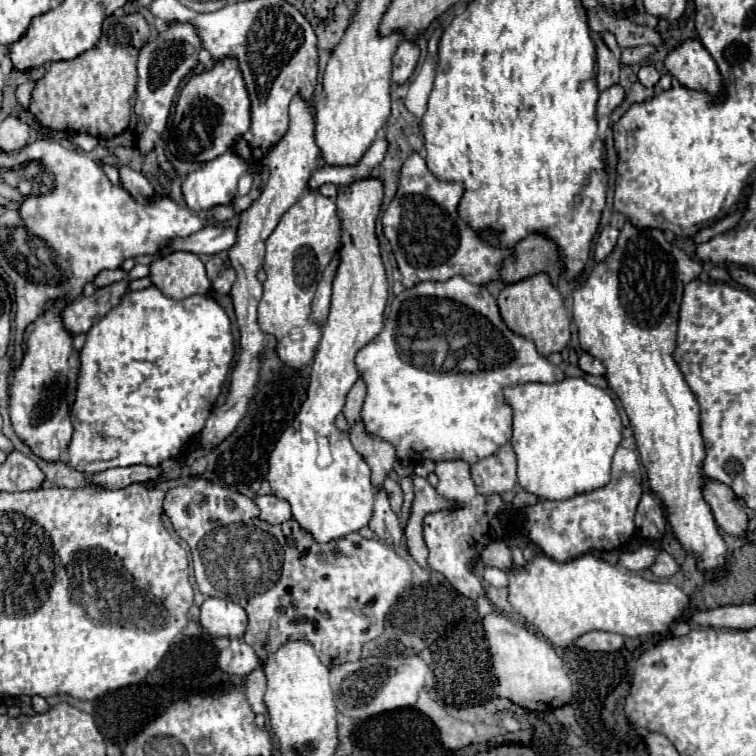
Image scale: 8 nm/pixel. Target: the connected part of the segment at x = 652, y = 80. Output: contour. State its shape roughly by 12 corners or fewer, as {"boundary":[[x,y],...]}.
{"boundary":[[640,66],[638,80],[652,88],[660,80],[654,66]]}

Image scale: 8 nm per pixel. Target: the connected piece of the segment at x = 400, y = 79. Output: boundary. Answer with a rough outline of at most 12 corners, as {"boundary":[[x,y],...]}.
{"boundary":[[402,40],[392,60],[394,82],[404,84],[416,68],[420,48]]}

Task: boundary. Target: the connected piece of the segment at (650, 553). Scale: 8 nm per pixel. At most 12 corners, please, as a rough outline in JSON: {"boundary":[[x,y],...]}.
{"boundary":[[642,546],[636,552],[622,552],[620,566],[632,572],[650,568],[656,548]]}

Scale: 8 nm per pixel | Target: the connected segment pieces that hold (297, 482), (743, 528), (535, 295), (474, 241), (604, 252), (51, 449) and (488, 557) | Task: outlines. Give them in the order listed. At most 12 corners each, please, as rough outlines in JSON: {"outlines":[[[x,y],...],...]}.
{"outlines":[[[380,178],[338,194],[340,268],[308,398],[270,454],[272,494],[316,542],[374,512],[334,418],[384,326]],[[706,480],[704,498],[722,532],[742,538],[748,516],[726,484]],[[544,272],[504,286],[506,326],[540,356],[562,352],[570,316]],[[404,162],[382,214],[402,284],[498,280],[512,250],[458,216],[462,184]],[[612,226],[600,232],[594,248],[596,262],[614,250],[618,228]],[[48,300],[12,368],[10,420],[30,450],[66,458],[80,354],[68,302]],[[498,540],[482,552],[482,562],[504,572],[520,570],[506,542]]]}

